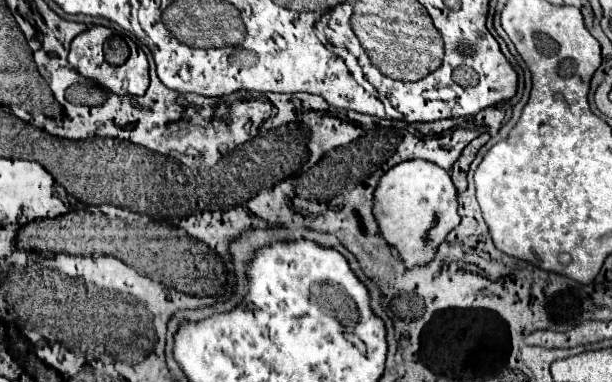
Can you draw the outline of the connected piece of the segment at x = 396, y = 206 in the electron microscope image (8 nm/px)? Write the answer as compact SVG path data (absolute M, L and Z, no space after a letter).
M406 160L390 168L378 182L372 212L378 222L378 232L398 252L406 268L432 262L438 246L460 224L456 186L450 174L426 160Z

